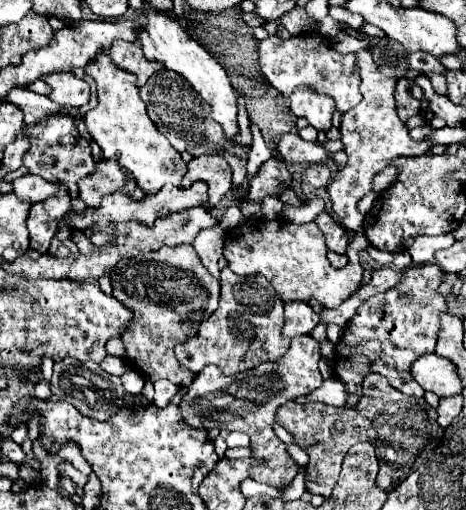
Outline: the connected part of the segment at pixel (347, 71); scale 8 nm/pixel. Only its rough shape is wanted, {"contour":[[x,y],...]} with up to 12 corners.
{"contour":[[319,37],[259,43],[259,67],[281,93],[307,85],[339,113],[361,101],[355,53]]}

